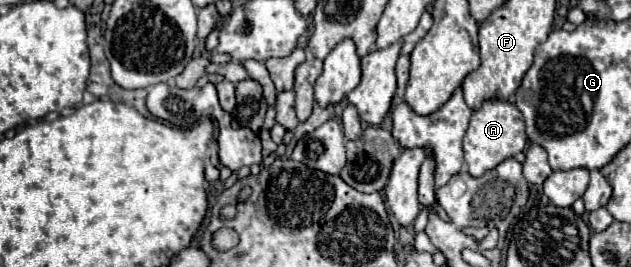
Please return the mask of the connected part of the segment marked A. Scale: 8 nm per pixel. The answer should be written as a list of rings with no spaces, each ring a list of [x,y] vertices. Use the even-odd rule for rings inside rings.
[[[499,99],[483,103],[479,111],[471,115],[467,133],[463,137],[463,151],[465,151],[465,165],[471,177],[481,177],[485,171],[495,169],[501,161],[521,153],[527,145],[527,135],[523,127],[523,117],[513,103],[503,103]]]

